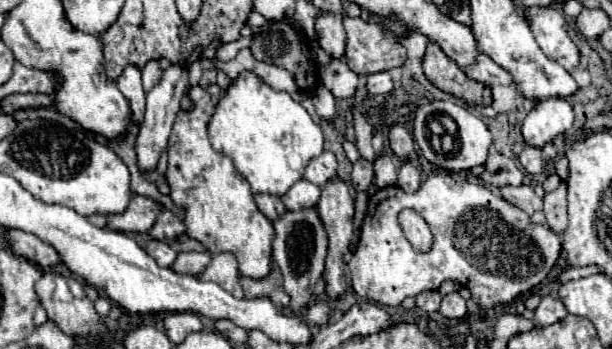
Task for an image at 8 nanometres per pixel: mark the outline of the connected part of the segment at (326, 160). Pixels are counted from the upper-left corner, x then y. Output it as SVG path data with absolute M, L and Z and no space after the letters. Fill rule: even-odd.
M323 151L319 157L315 157L307 165L305 179L319 185L319 187L323 187L327 181L337 177L337 169L339 169L339 163L337 163L335 155L331 151Z

